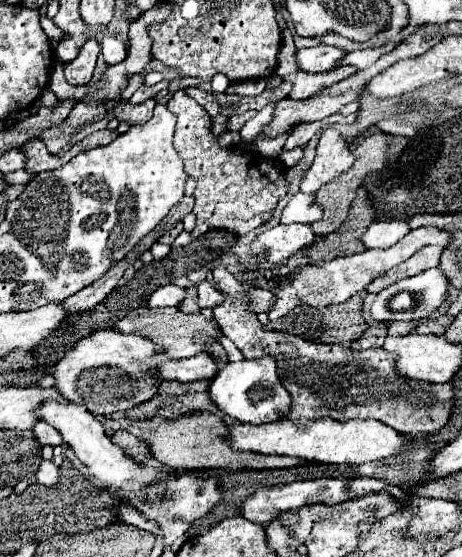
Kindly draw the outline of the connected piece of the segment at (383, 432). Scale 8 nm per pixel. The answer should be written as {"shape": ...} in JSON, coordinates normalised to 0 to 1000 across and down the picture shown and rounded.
{"shape":[[[600,754],[582,761],[513,761],[496,768],[496,794],[509,808],[543,808],[561,815],[608,815],[634,822],[682,826],[699,833],[786,833],[812,829],[877,808],[881,794],[846,765],[820,754],[755,754],[734,761],[729,754],[686,754],[665,765],[639,765],[626,754]]]}

